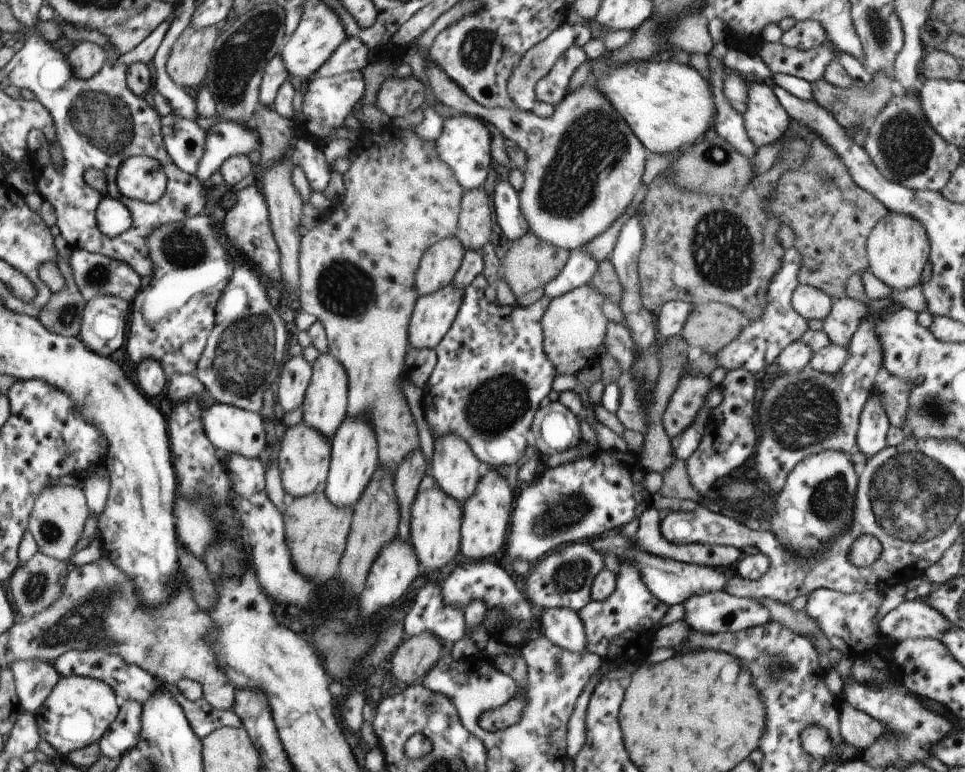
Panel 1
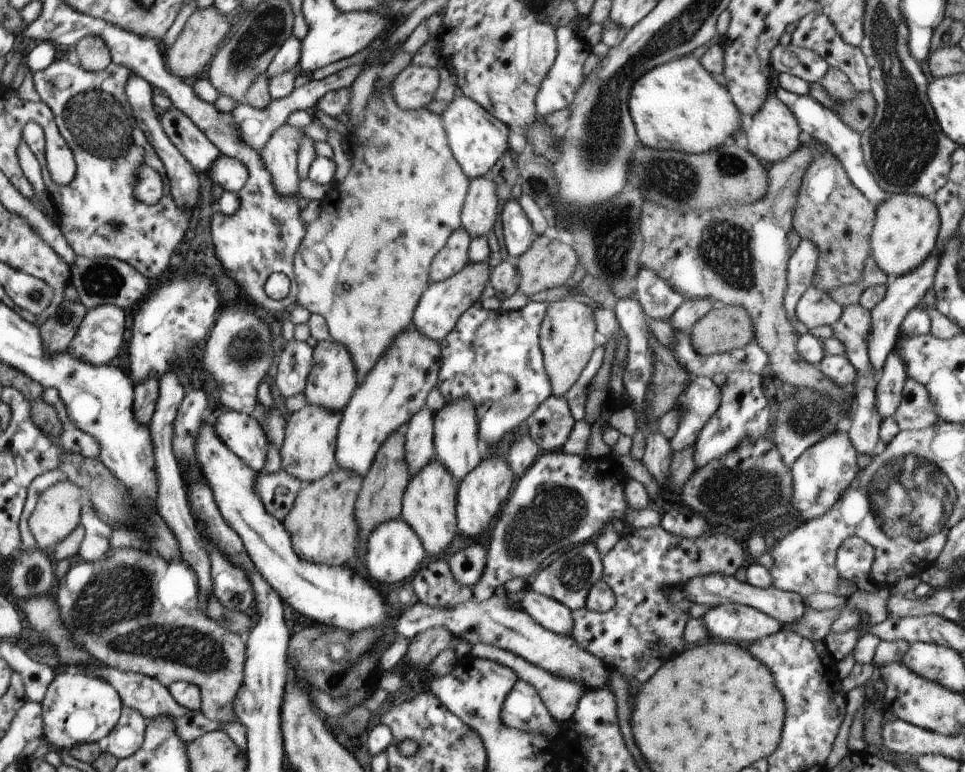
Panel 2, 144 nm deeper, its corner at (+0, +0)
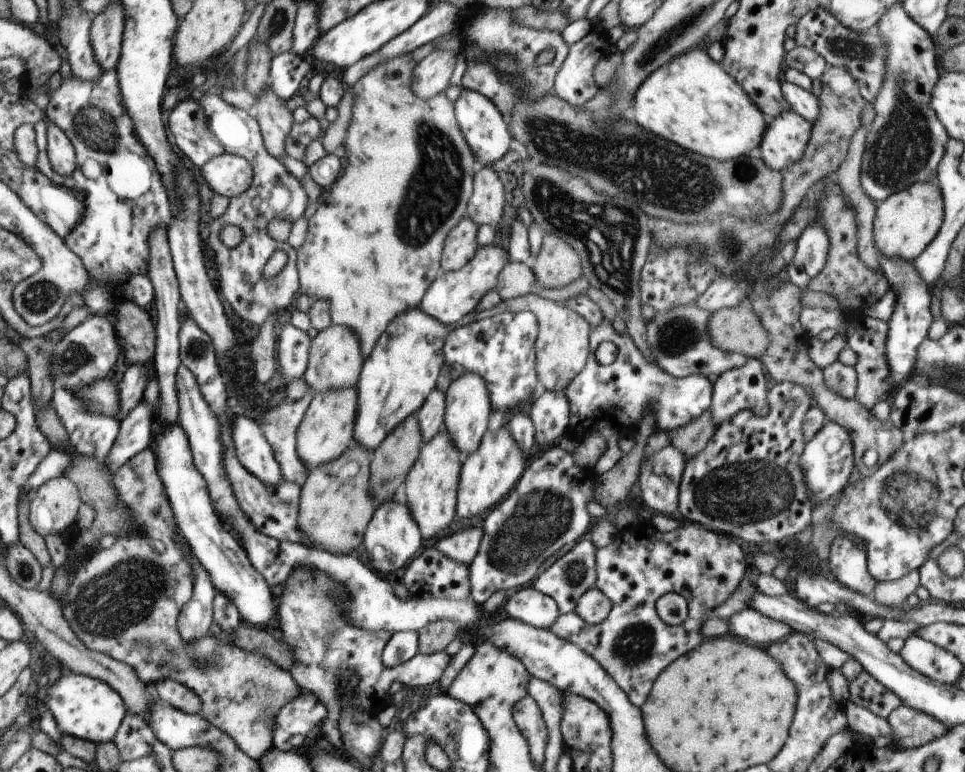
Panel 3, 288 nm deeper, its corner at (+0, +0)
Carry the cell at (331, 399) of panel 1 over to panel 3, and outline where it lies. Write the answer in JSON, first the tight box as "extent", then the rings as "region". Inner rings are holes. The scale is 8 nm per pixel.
{"extent":[303,326,363,392],"region":[[[329,326],[325,330],[321,330],[313,340],[311,340],[311,348],[309,348],[309,364],[307,370],[303,374],[303,380],[309,386],[309,392],[337,392],[337,390],[347,390],[347,388],[355,388],[359,374],[363,368],[363,356],[361,356],[361,348],[359,348],[359,340],[357,336],[343,326]]]}

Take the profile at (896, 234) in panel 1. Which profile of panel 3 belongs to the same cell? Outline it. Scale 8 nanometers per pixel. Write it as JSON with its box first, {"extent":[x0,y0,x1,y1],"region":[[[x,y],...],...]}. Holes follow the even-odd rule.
{"extent":[873,182,943,262],"region":[[[917,182],[897,194],[891,194],[875,208],[873,244],[881,258],[913,262],[917,256],[921,256],[927,244],[933,242],[943,222],[943,198],[935,184],[937,182]]]}

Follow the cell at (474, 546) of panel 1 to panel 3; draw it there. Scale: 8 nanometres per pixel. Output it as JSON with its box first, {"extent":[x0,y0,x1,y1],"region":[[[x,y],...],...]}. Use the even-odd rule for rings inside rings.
{"extent":[455,428,529,518],"region":[[[495,428],[495,432],[487,430],[481,438],[479,448],[473,454],[465,456],[465,460],[461,462],[461,474],[457,484],[457,506],[455,506],[457,518],[473,518],[473,516],[485,518],[485,514],[493,510],[503,496],[509,496],[509,492],[513,492],[527,464],[529,462],[521,452],[521,448],[515,444],[509,428],[507,430]]]}

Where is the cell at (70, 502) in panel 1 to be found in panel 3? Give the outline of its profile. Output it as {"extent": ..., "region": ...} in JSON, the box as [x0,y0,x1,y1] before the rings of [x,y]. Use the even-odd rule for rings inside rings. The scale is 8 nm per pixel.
{"extent":[29,476,81,538],"region":[[[63,476],[41,484],[29,502],[29,526],[43,538],[61,536],[75,520],[81,498],[77,490],[79,488]]]}

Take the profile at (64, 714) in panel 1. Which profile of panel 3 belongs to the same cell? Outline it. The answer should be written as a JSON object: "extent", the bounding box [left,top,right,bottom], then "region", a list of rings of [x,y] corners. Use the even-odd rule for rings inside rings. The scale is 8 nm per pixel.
{"extent":[43,670,127,746],"region":[[[67,670],[57,672],[57,678],[53,680],[53,684],[47,686],[45,696],[43,696],[43,706],[51,712],[63,736],[87,740],[87,742],[93,742],[95,746],[111,742],[127,714],[123,710],[123,698],[109,684],[95,680],[91,676],[73,674]]]}

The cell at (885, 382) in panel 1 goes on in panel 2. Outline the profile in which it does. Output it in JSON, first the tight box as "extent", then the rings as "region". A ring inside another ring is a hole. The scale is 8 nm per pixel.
{"extent":[893,378,939,432],"region":[[[907,378],[903,384],[903,396],[897,412],[893,414],[901,432],[915,432],[925,430],[939,422],[935,408],[929,400],[927,388],[913,378]]]}

